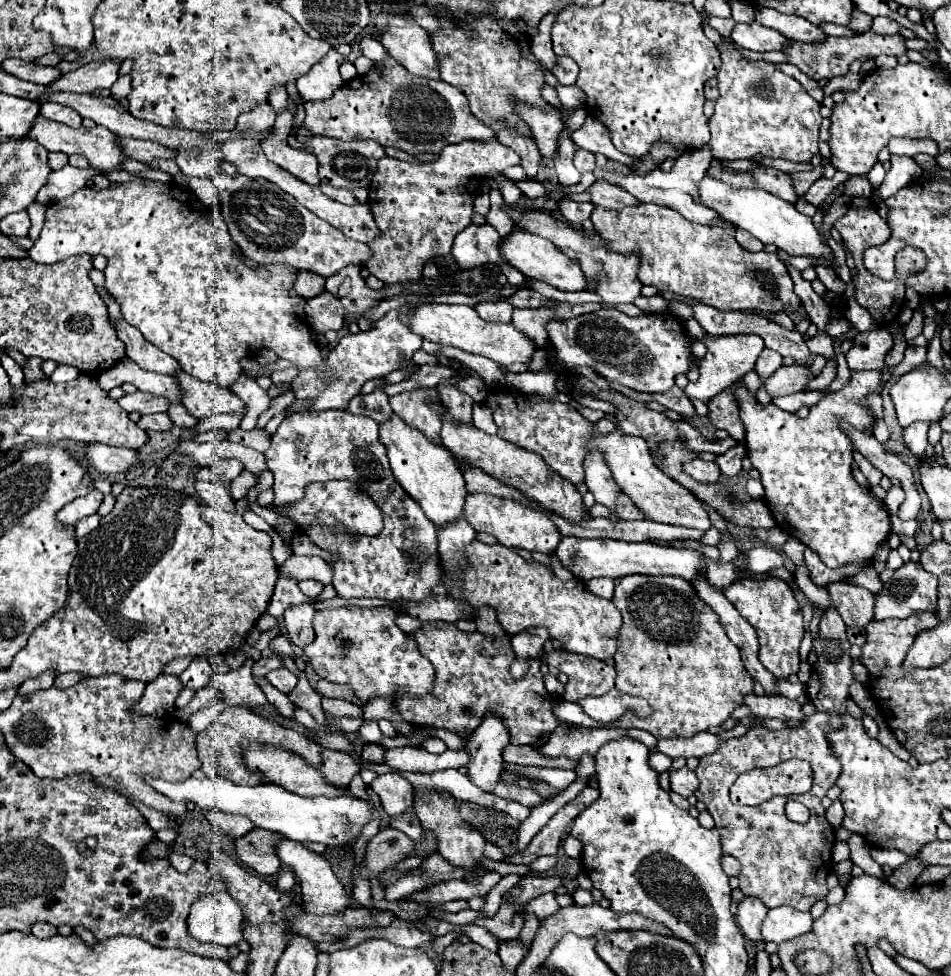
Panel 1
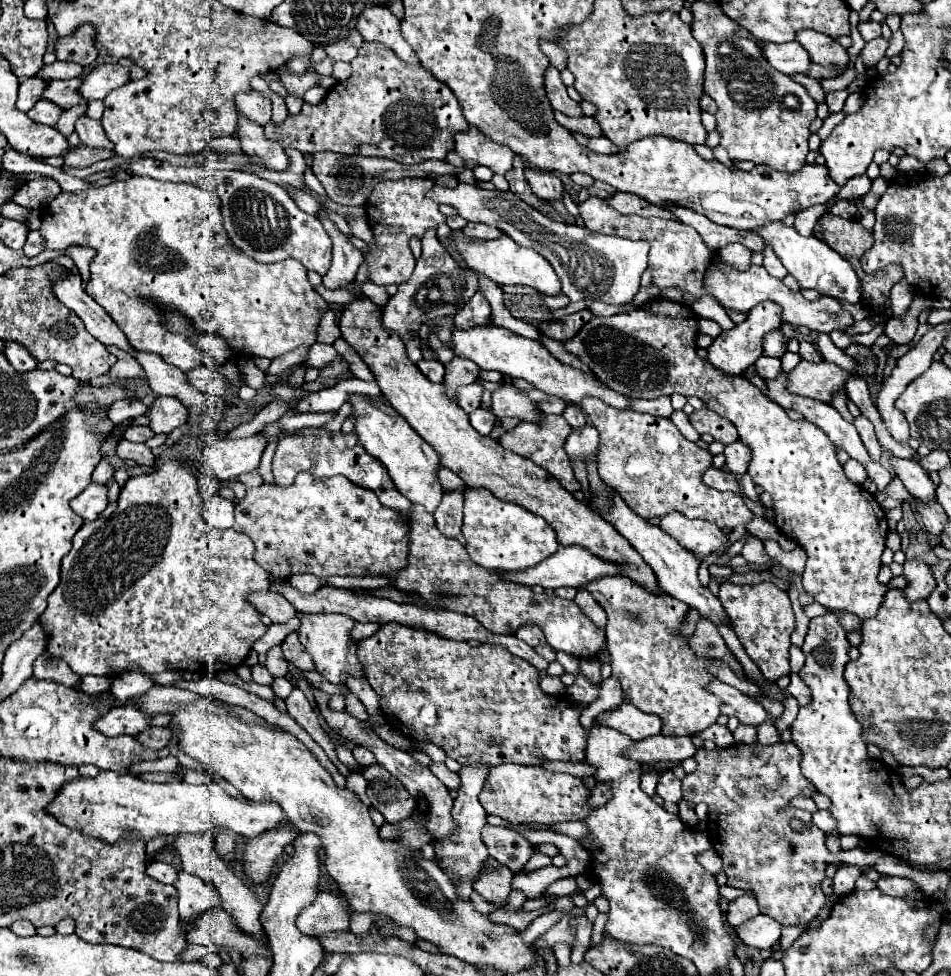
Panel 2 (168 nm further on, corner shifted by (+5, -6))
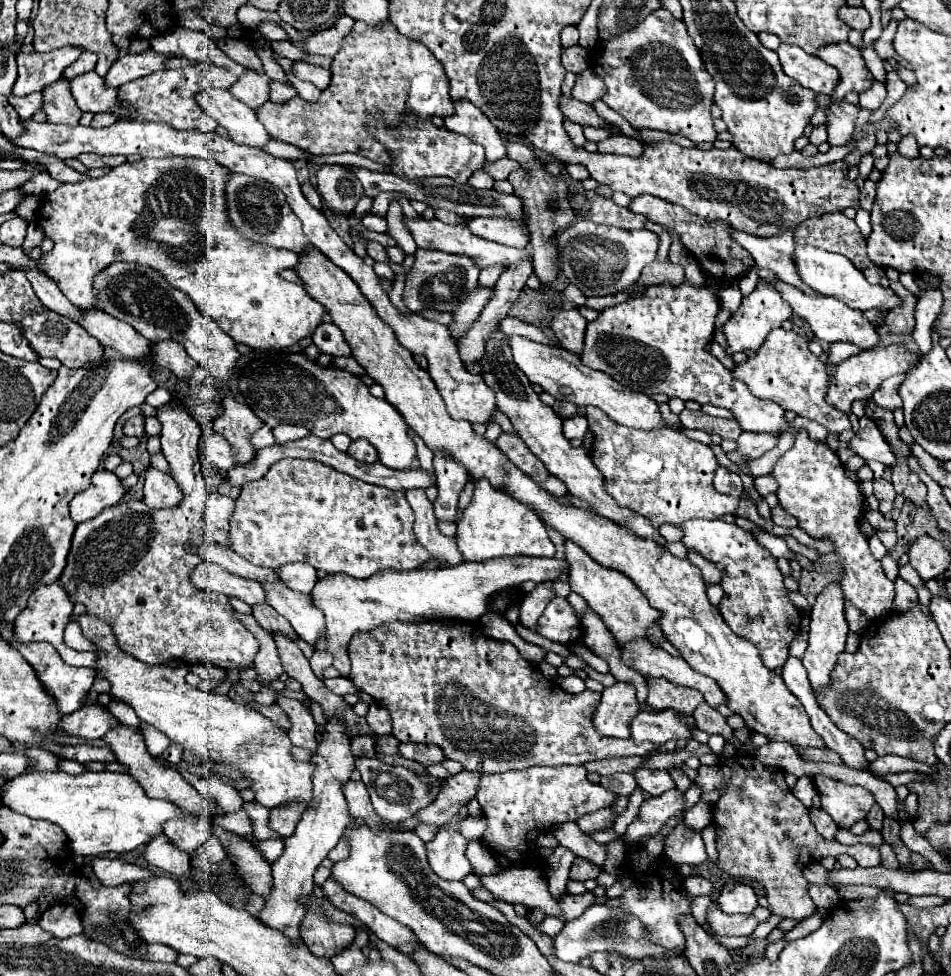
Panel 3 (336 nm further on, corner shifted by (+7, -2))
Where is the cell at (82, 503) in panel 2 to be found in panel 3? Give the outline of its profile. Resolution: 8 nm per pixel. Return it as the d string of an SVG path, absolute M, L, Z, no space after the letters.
M97 469L91 477L91 485L71 499L71 519L75 523L83 523L101 513L105 507L117 505L123 497L125 487L121 485L121 479L111 471Z

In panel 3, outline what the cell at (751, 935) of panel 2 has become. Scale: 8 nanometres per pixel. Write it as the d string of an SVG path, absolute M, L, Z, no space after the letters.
M711 903L707 911L707 925L719 937L733 937L751 935L759 921L753 915L727 915L719 909L717 903Z

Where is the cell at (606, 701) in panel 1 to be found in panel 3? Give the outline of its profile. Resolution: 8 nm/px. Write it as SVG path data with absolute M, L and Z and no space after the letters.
M639 711L629 729L635 743L651 741L663 745L671 739L691 739L697 725L691 715L681 715L677 711Z

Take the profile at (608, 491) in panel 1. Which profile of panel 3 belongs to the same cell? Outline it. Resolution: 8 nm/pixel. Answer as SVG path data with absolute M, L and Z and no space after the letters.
M577 413L573 417L563 419L563 435L567 439L583 439L587 433L587 419L585 415Z

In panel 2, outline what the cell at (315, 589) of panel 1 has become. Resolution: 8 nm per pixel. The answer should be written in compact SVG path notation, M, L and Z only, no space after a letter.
M293 575L289 577L289 583L301 593L315 593L319 587L325 585L325 579L319 579L315 575Z

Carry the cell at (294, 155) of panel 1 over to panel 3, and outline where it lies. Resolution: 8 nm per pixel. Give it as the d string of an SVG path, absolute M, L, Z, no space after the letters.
M205 89L197 95L197 103L201 111L223 125L229 131L229 137L239 145L261 149L271 139L255 111L235 99L227 89Z

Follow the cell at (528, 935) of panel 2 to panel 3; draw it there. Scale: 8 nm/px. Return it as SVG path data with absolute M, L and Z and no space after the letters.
M585 891L583 895L567 895L565 899L561 899L561 909L563 909L563 915L565 919L577 919L587 907L591 907L595 903L595 895L591 891Z

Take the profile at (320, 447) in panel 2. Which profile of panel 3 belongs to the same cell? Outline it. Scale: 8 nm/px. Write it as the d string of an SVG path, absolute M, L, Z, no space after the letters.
M365 439L353 441L349 445L349 455L355 457L357 461L365 461L365 463L377 461L377 449L373 449L373 445L369 445L369 441L365 441Z

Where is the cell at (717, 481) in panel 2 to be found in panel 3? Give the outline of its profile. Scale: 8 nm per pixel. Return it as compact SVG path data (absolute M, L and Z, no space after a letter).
M719 467L717 473L715 473L715 489L723 495L731 495L731 497L741 497L743 493L743 481L737 473L725 469L725 467Z

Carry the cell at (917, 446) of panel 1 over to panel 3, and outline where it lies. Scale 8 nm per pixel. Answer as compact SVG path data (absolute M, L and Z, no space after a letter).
M895 375L891 379L885 379L881 383L881 387L873 393L873 401L877 405L881 405L883 409L889 409L889 411L899 409L901 407L901 397L899 397L897 389L899 389L899 385L901 385L903 379L905 379L905 375Z

